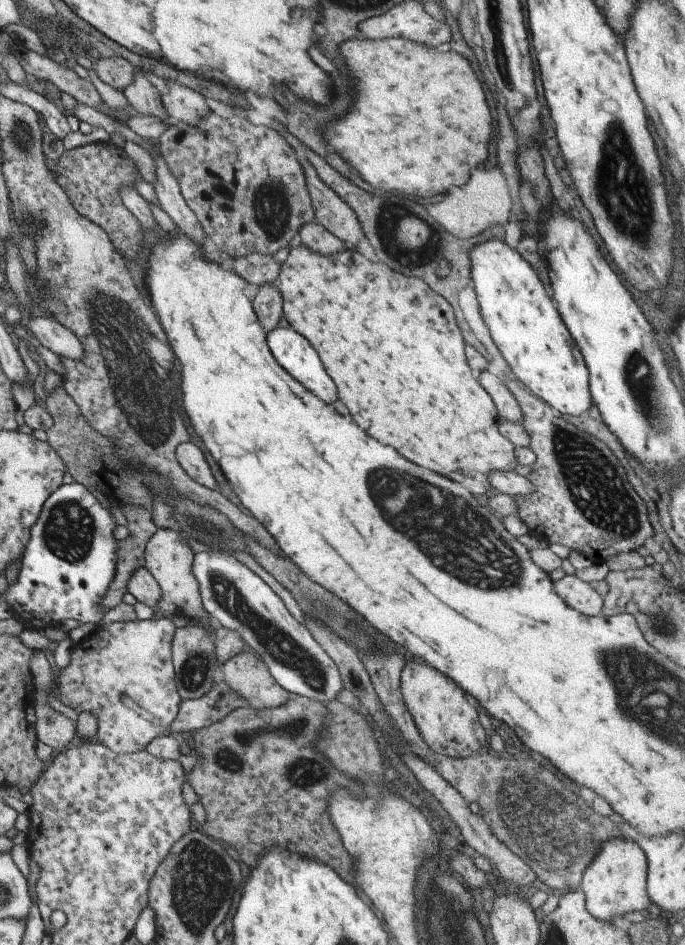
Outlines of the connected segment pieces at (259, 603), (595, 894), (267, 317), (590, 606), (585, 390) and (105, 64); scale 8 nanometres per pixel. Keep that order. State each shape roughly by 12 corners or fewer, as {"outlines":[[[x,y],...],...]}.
{"outlines":[[[195,554],[203,607],[289,693],[338,701],[336,663],[235,557]],[[605,840],[580,888],[594,918],[645,913],[645,852]],[[276,284],[259,287],[252,304],[262,328],[278,326],[283,296]],[[566,575],[553,584],[566,604],[602,615],[603,598],[589,583]],[[496,239],[469,257],[483,322],[560,414],[594,404],[584,357],[537,272]],[[115,55],[94,61],[100,80],[123,91],[136,67]]]}

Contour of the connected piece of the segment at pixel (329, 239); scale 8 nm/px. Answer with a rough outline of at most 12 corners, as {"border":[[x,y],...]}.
{"border":[[316,220],[303,224],[304,246],[324,256],[337,255],[344,242]]}

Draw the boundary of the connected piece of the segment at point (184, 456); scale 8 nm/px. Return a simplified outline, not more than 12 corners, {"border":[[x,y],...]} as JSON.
{"border":[[188,441],[175,453],[192,480],[219,490],[198,446]]}

